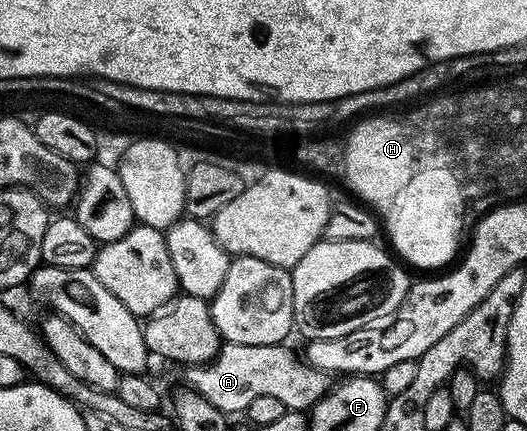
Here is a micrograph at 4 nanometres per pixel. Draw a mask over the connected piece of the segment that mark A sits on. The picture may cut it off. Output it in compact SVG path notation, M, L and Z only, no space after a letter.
M227 343L207 365L192 365L186 370L186 384L226 415L246 414L257 395L273 395L289 411L307 411L332 388L333 381L322 369L314 369L286 344L246 345Z

